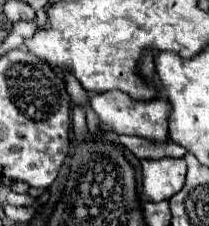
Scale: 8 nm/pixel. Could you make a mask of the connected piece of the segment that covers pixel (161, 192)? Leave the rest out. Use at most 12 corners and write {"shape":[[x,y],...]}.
{"shape":[[141,160],[143,196],[169,200],[183,188],[185,160]]}

